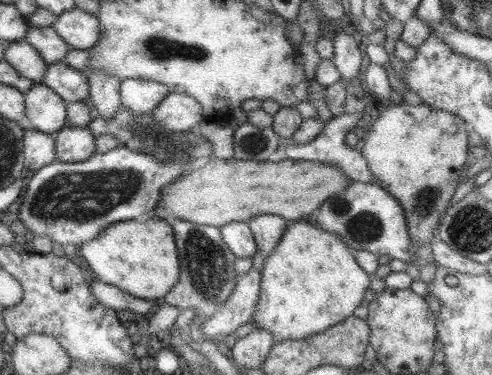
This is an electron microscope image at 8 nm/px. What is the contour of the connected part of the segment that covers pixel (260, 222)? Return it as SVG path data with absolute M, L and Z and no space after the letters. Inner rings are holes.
M260 214L246 223L256 244L256 251L252 256L252 266L260 272L264 260L276 247L289 222L276 214Z

